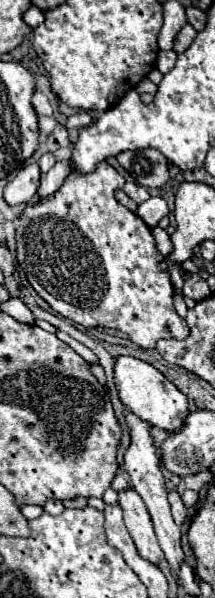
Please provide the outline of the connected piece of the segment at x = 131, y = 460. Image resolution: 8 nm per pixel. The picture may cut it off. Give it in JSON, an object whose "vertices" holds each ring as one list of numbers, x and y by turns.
{"vertices":[[125,411,125,419,127,419,129,435,131,435,131,443,129,443,129,447,127,447,125,455,123,455,125,469,131,475,133,489,141,495,143,503,147,505,147,509,151,513,151,519,153,519,153,525,155,525,155,535,159,539,159,545,161,545,161,549,165,553,165,559,171,565,173,575,177,577,179,565,181,565,181,561,185,557,183,555,183,549,179,545,179,541,181,541,181,529,179,529,179,525,175,525,175,521,171,517,171,511,169,511,167,487,165,487,165,479,163,479,163,473,161,473,161,461,159,461,159,455,157,455,157,449,155,449,155,441,151,437,151,425,145,423,143,419,139,419,137,415,133,415,131,411]]}

